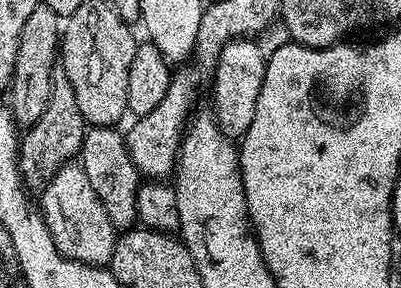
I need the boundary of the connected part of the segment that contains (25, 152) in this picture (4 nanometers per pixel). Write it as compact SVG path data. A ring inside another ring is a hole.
M56 68L49 88L49 104L45 104L41 120L26 127L19 143L19 170L24 183L32 191L42 191L61 167L80 157L88 129L89 124L81 116L81 108L77 108L77 96L73 93L73 84L69 84L69 76L65 76L61 68Z

